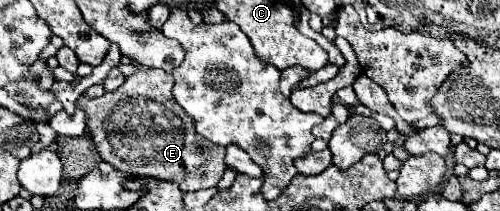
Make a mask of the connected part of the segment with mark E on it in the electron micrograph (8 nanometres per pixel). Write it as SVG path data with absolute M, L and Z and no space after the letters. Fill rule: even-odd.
M139 69L135 75L127 77L123 87L119 87L117 91L105 93L99 99L87 99L83 95L83 99L79 99L79 103L77 103L77 107L87 113L87 127L93 135L93 143L97 145L99 155L103 157L103 161L111 163L115 169L177 183L183 193L215 187L225 171L225 163L223 163L225 147L213 145L211 141L203 139L195 131L189 115L175 103L173 95L171 95L171 87L173 87L171 73L167 73L163 69Z

